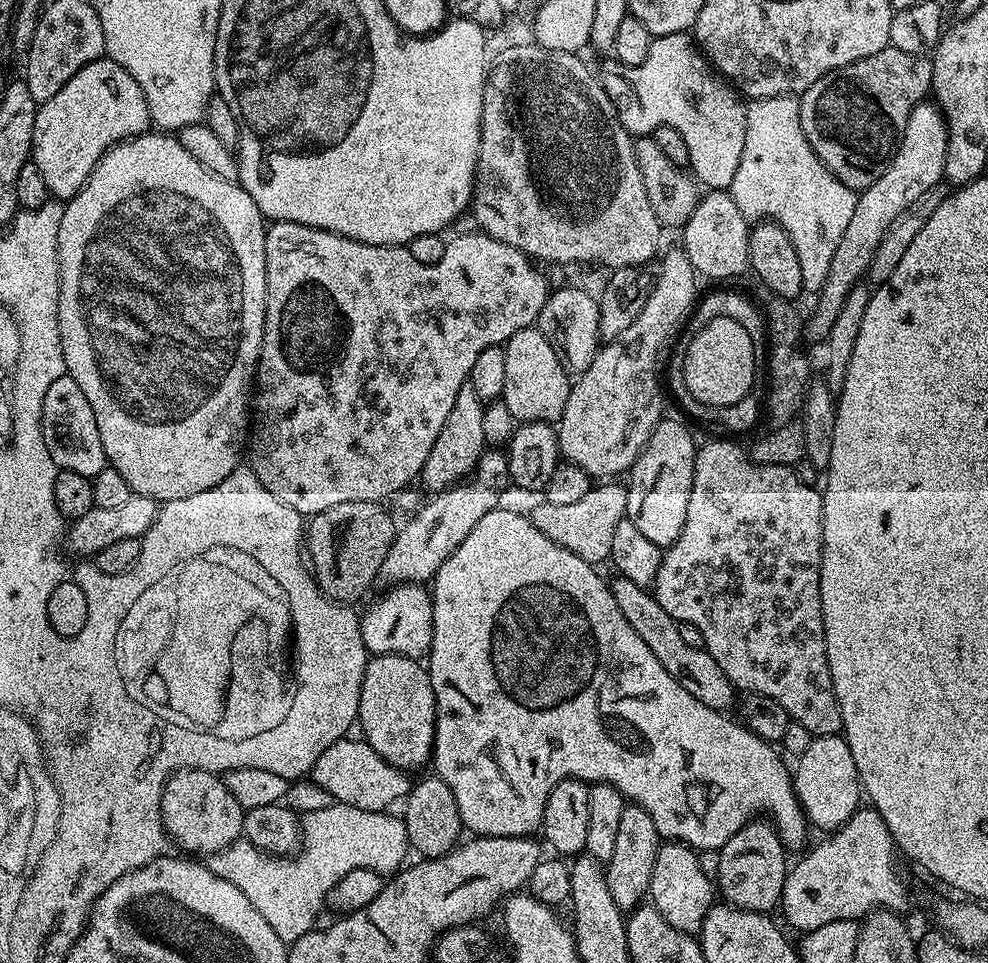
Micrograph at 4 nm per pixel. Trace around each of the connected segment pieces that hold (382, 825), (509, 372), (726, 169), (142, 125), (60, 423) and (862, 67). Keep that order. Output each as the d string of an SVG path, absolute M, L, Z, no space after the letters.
M333 802L326 809L303 813L302 839L294 858L262 852L249 840L241 838L226 846L221 852L211 853L206 863L210 871L218 874L218 878L226 878L230 886L238 886L238 890L242 890L242 894L250 898L250 906L254 906L254 910L258 910L258 914L262 914L262 918L270 922L278 938L291 942L302 938L302 934L313 931L317 927L316 915L319 914L320 907L325 907L328 892L339 880L346 878L350 870L369 868L381 874L392 874L405 863L404 855L410 852L408 831L399 815L388 815L390 814L387 811L368 812L365 809L352 808L348 804Z
M533 326L518 330L503 345L506 358L506 382L502 397L510 410L513 421L547 420L559 421L564 413L570 391L570 376L564 371L562 362L558 362L558 354L554 354L554 346L540 333L539 327Z
M675 32L655 37L650 54L638 66L626 66L611 62L598 72L598 79L604 85L606 94L620 119L620 125L633 137L646 136L658 126L674 126L682 138L686 138L690 171L701 185L708 190L728 190L740 165L742 150L746 142L748 114L743 99L713 69L694 43L691 35Z
M101 58L82 66L54 98L39 105L34 118L34 138L32 139L31 163L38 166L42 179L46 181L49 193L61 202L67 202L80 192L80 187L90 178L96 164L117 144L133 136L142 136L149 131L152 119L144 91L113 60Z
M67 374L58 377L54 386L46 390L40 421L44 441L50 450L50 458L54 458L60 470L91 478L106 466L102 438L98 434L98 422L94 418L94 410L90 410L90 402L86 402L82 386L78 386L78 382L74 382Z
M889 46L876 54L870 54L870 58L859 58L858 62L850 62L846 66L835 68L833 72L827 72L822 78L818 78L818 82L811 84L799 97L800 129L804 132L806 142L810 142L810 146L814 150L816 157L818 157L846 187L853 190L863 190L869 188L878 178L882 178L882 174L888 169L888 163L892 161L893 156L896 154L900 139L904 136L906 122L910 118L910 110L914 110L914 106L921 103L921 101L929 95L932 87L932 63L933 61L929 59L927 55L906 54L906 50L898 50L897 48Z

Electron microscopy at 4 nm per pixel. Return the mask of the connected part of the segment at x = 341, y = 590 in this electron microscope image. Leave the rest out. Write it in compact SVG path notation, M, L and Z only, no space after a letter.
M375 500L338 502L338 506L330 506L330 510L322 510L307 521L306 560L316 584L328 599L353 602L372 583L377 583L382 562L398 531L397 521L392 521L384 507Z

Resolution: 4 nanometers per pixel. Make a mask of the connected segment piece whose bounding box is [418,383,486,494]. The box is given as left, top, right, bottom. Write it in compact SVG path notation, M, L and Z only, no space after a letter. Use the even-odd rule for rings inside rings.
M471 383L464 384L462 390L458 390L458 398L454 398L454 410L450 410L446 417L446 426L442 426L430 454L426 454L426 462L418 477L419 483L422 482L429 488L429 493L435 494L451 488L475 469L480 453L486 448L482 434L482 414L485 407L485 401L478 398Z

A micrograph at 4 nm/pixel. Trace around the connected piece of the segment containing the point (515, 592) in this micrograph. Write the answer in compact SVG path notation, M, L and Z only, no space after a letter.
M501 506L487 512L482 522L478 522L478 526L474 526L474 530L466 534L466 538L436 571L431 581L434 630L432 647L426 656L426 671L436 699L436 733L432 739L430 764L431 767L436 767L433 768L435 775L444 780L446 786L450 786L450 794L454 794L454 802L458 806L460 823L467 831L469 828L477 837L532 836L535 828L537 831L544 823L546 798L550 790L554 790L560 780L569 778L585 781L589 785L614 786L623 794L625 801L650 814L654 826L665 841L679 840L697 850L720 849L743 824L764 812L769 812L764 814L770 817L781 840L789 849L798 847L804 840L804 812L814 825L826 829L826 832L839 829L856 812L862 800L862 785L853 752L843 735L819 736L813 739L810 749L797 759L792 789L788 768L780 761L781 753L776 753L769 741L759 740L735 719L727 720L727 715L714 711L710 706L698 702L698 698L686 694L686 690L682 690L680 683L665 670L662 662L658 662L658 658L650 654L650 646L646 646L646 642L642 642L642 638L634 634L634 626L630 626L630 622L622 618L622 610L618 610L618 602L614 602L611 587L606 580L604 584L603 578L596 572L599 571L593 565L587 564L570 550L550 542L546 534L532 525L527 515L519 516L507 506Z

